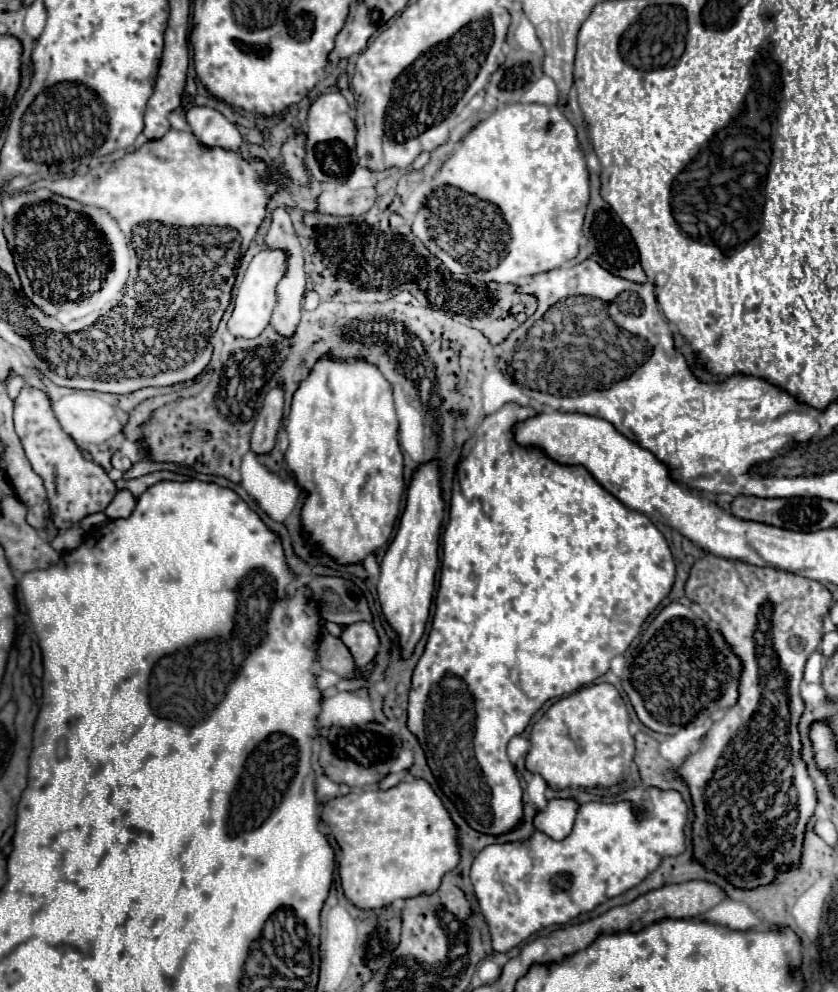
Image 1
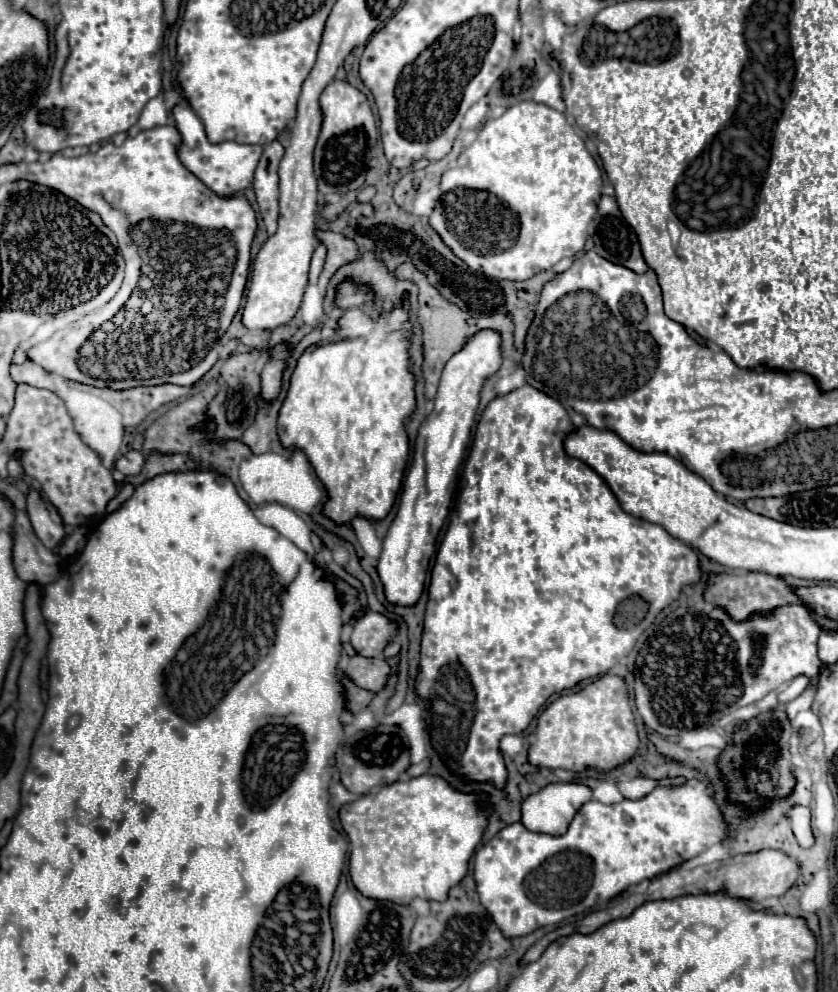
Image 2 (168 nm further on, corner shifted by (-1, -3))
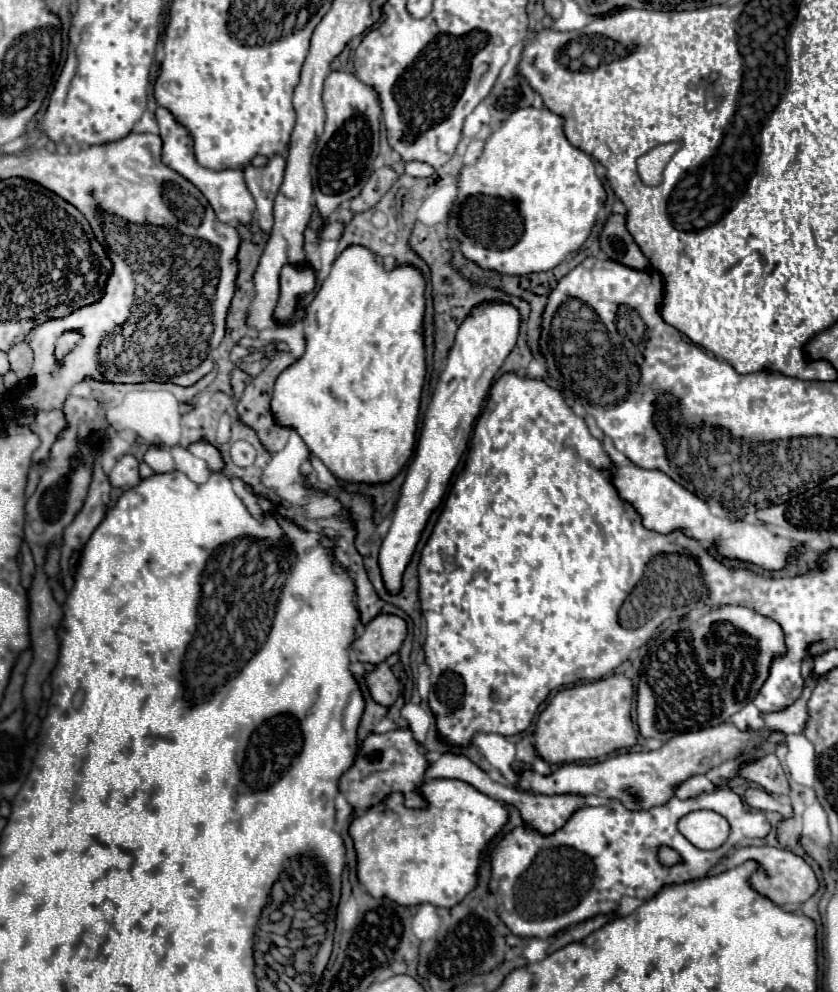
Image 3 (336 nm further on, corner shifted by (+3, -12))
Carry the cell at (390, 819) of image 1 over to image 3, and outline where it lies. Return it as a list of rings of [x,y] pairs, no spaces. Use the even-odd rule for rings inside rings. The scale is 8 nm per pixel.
[[[434,779],[420,787],[428,801],[426,809],[408,809],[398,803],[398,793],[392,793],[380,805],[368,809],[364,815],[354,817],[350,835],[358,853],[358,879],[372,897],[388,897],[400,905],[432,903],[436,907],[452,907],[460,903],[466,893],[478,885],[478,869],[482,863],[482,851],[500,833],[508,821],[508,809],[504,803],[480,793],[472,785],[458,779]]]

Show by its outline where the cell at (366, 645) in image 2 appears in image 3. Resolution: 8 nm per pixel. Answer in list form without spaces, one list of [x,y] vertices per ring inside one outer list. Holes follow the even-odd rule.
[[[378,615],[374,617],[360,637],[352,643],[358,659],[362,663],[382,663],[394,655],[406,637],[406,621],[398,615]]]

